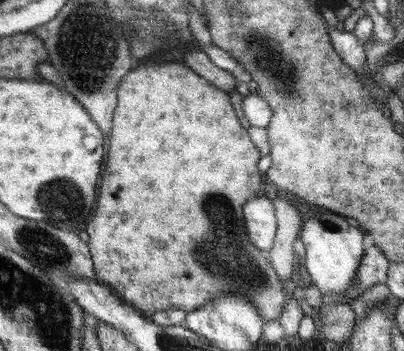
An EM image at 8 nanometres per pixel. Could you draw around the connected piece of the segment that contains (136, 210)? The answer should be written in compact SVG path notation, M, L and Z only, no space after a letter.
M144 60L123 78L118 88L118 107L116 111L116 129L111 129L108 137L108 159L104 164L103 180L100 182L99 199L96 200L96 213L85 226L91 258L94 261L95 277L100 284L106 285L122 301L149 316L162 309L182 309L190 312L206 305L216 297L246 297L260 309L260 314L268 321L278 319L284 305L290 301L291 284L276 273L271 262L262 255L262 250L250 241L247 234L247 222L243 217L242 205L251 197L258 195L262 187L262 172L258 171L260 151L250 141L248 131L242 127L236 117L234 107L230 105L230 95L202 79L191 67L178 60Z

